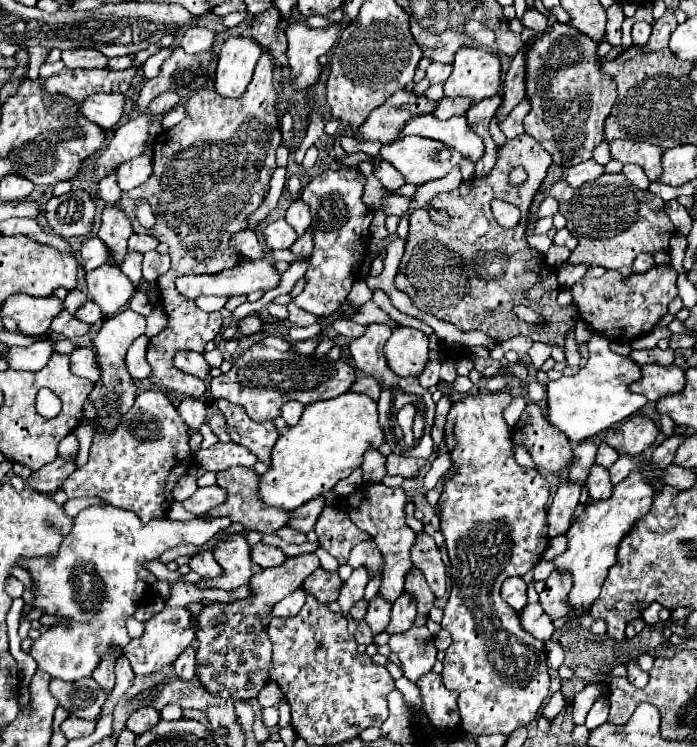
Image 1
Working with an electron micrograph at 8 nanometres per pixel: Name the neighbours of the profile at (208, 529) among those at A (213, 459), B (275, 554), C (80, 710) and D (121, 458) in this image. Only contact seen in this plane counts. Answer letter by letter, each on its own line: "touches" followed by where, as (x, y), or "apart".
A: apart
B: apart
C: touches (71, 680)
D: touches (135, 513)

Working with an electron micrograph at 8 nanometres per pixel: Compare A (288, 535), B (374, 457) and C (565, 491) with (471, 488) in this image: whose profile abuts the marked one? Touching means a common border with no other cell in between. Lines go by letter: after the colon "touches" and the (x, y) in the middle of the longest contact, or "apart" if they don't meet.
A: apart
B: apart
C: touches (547, 524)

